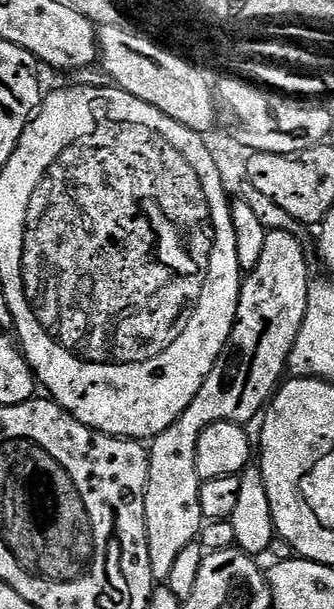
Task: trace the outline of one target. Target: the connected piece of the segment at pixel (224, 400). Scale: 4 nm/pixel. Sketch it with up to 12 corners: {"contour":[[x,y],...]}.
{"contour":[[271,230],[231,342],[149,444],[156,581],[205,527],[197,442],[250,425],[289,368],[313,275]]}

